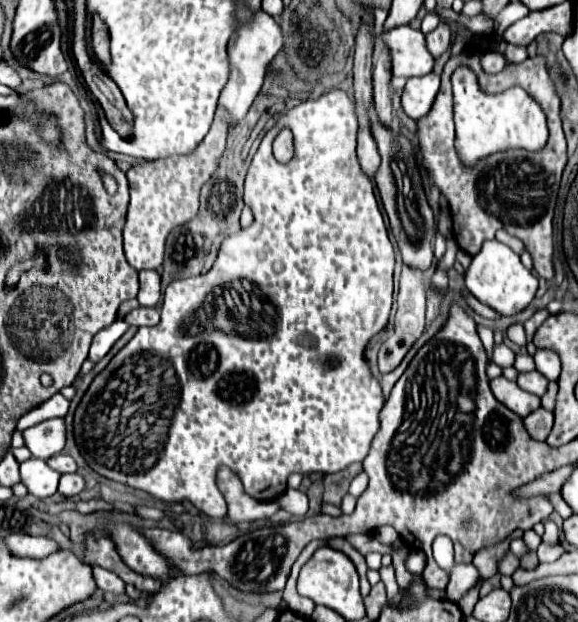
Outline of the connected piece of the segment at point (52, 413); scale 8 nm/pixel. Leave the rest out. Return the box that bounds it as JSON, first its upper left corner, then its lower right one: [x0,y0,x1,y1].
[17,393,69,431]

